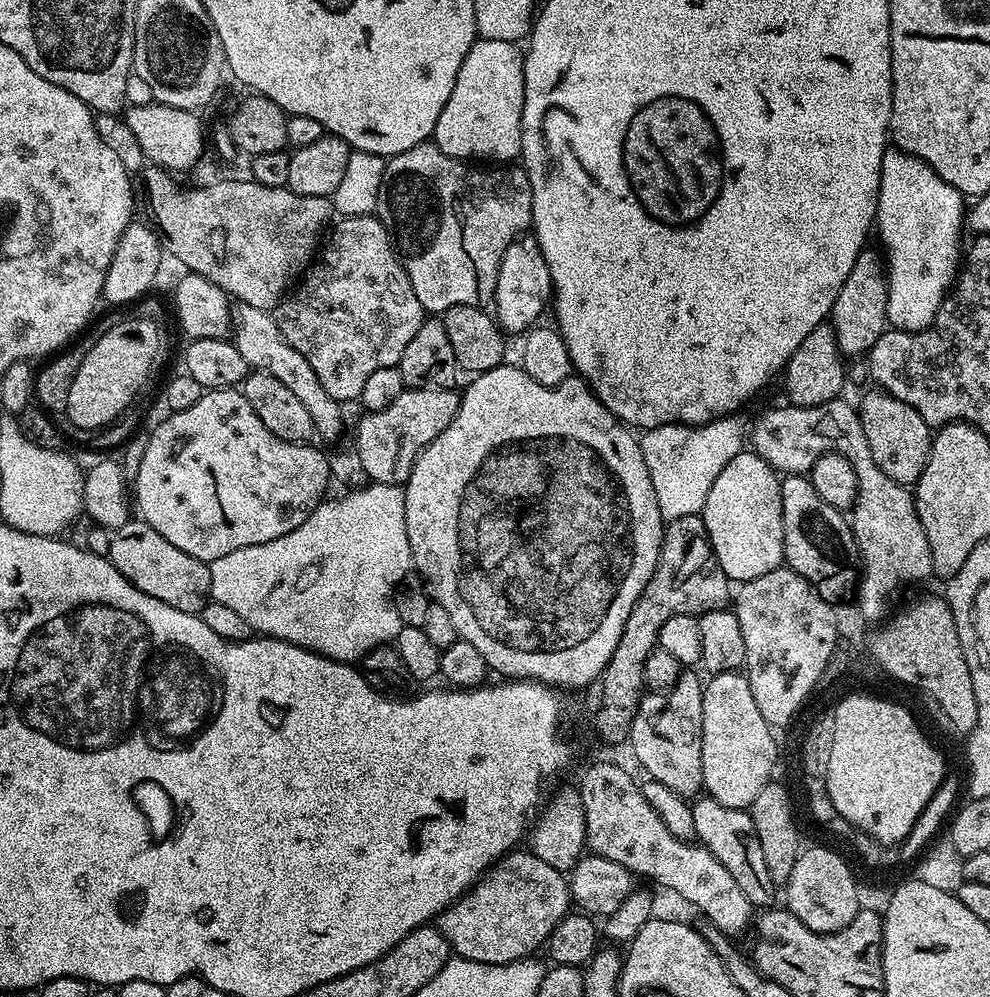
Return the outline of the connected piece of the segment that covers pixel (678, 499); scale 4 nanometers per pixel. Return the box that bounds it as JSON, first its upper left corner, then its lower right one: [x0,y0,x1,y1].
[639,415,746,521]

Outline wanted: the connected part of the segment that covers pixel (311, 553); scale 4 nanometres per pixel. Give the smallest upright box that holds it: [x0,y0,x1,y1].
[208,530,413,665]

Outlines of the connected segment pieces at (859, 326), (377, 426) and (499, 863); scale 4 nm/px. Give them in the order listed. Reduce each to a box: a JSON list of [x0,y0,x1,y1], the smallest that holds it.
[[830,246,889,357],[354,390,460,485],[438,850,573,964]]

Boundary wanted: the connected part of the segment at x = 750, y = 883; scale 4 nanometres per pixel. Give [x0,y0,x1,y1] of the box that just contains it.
[691,794,778,906]

